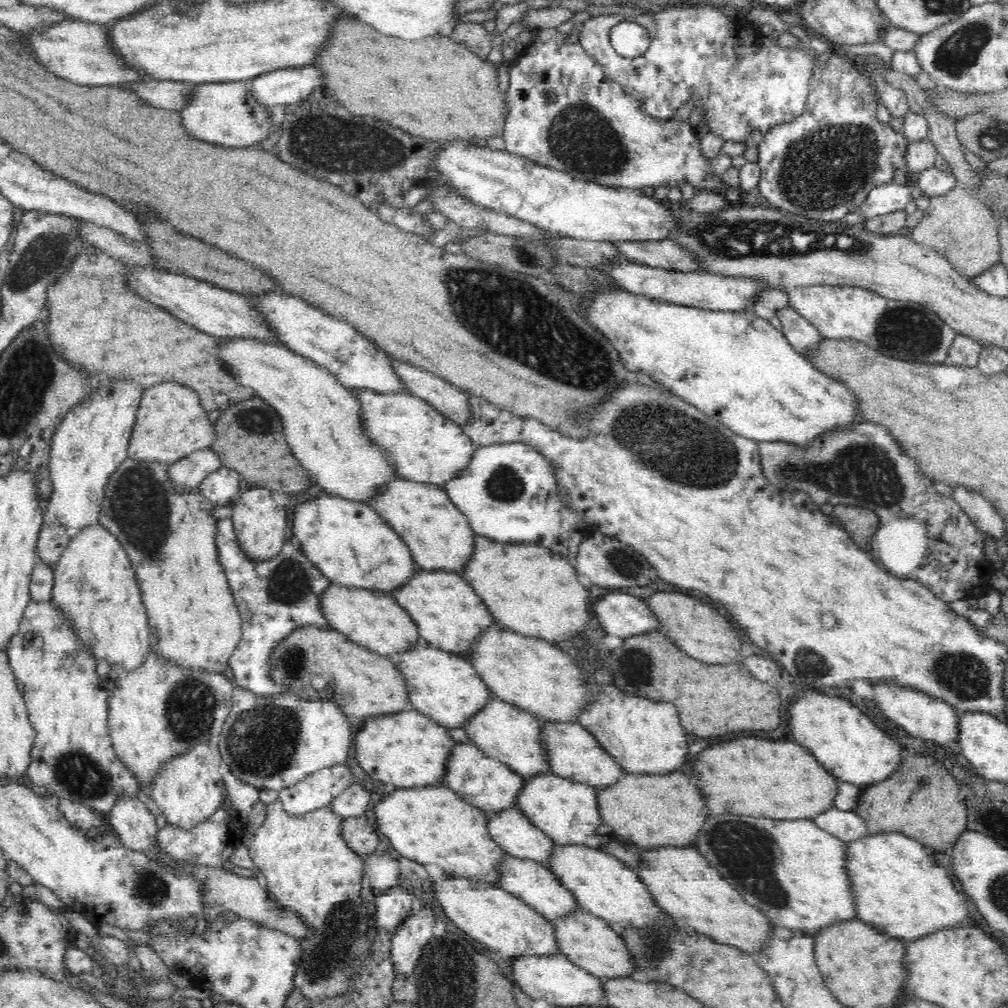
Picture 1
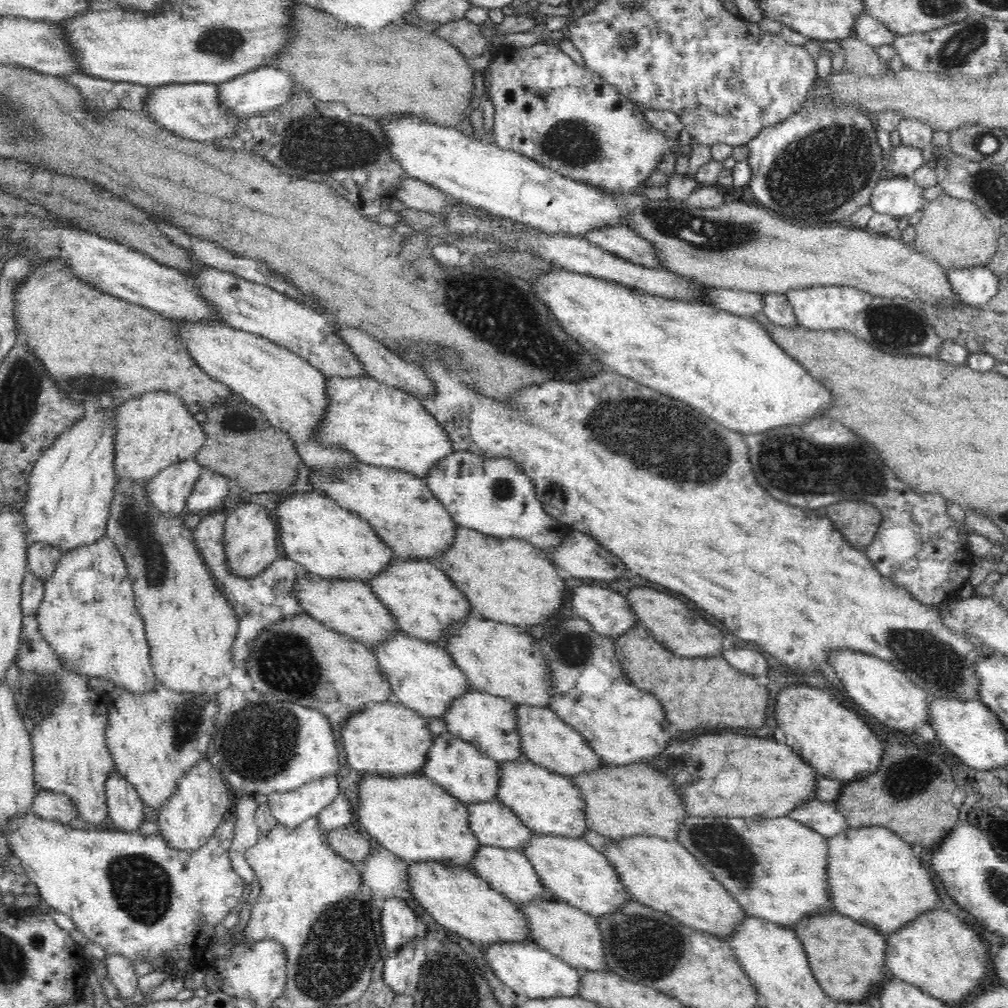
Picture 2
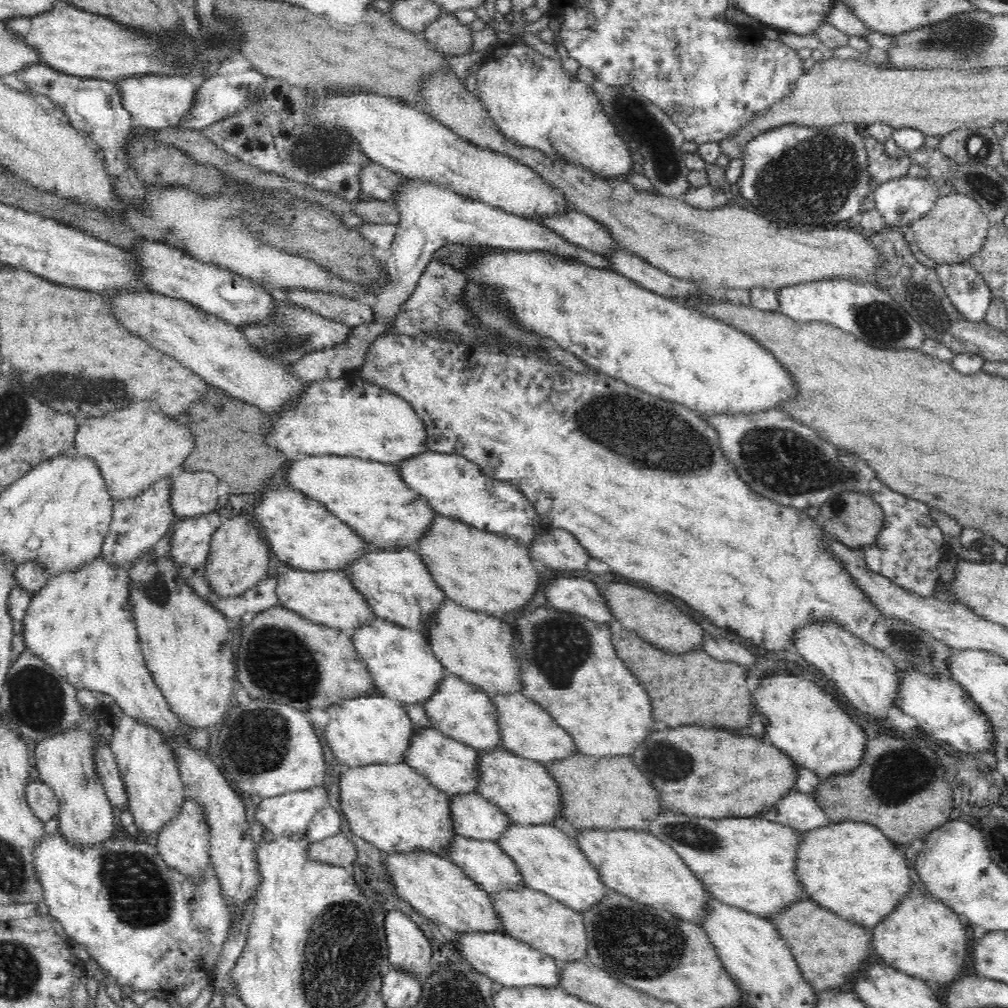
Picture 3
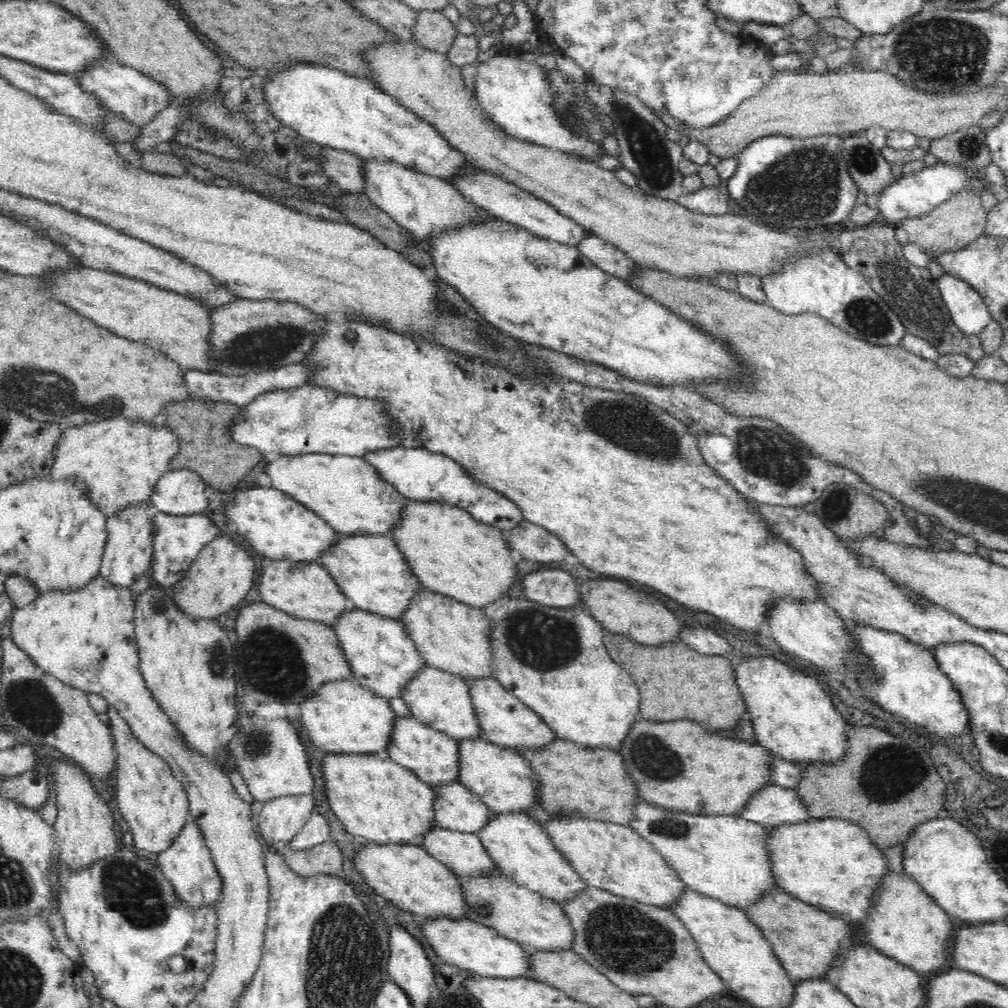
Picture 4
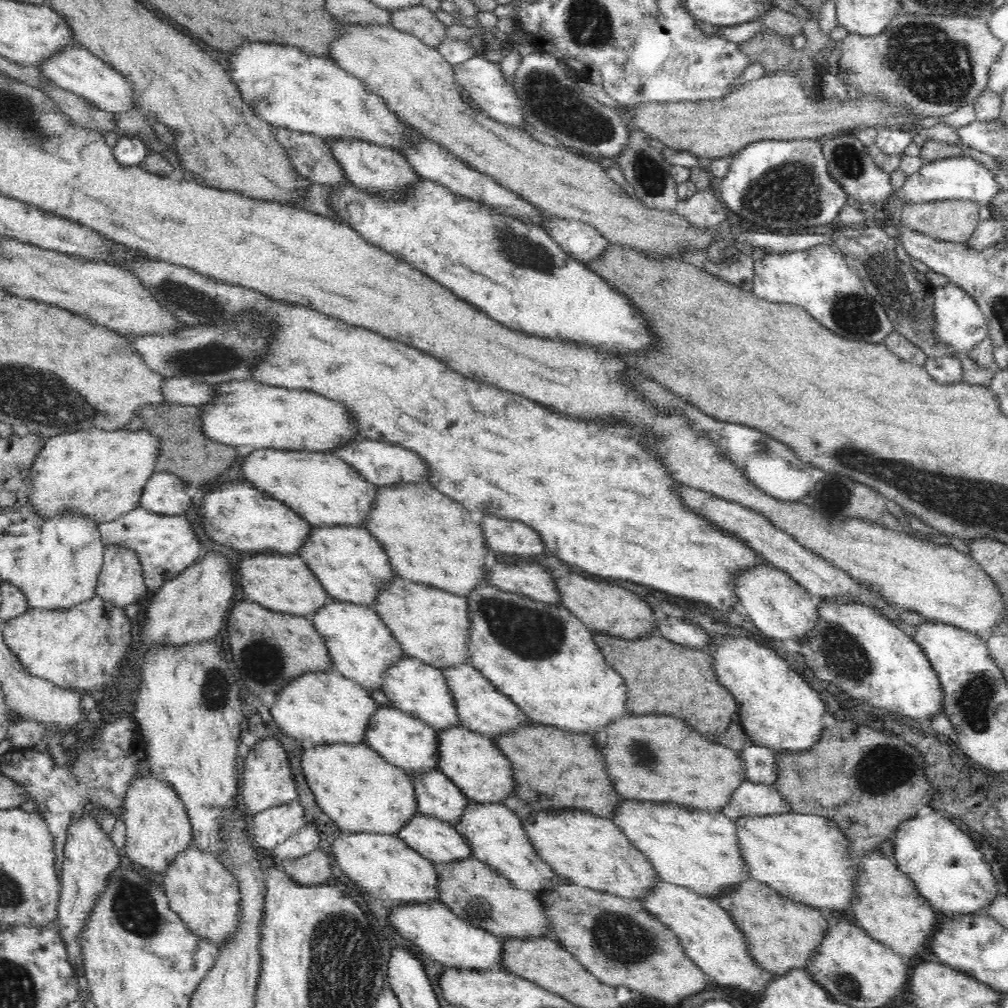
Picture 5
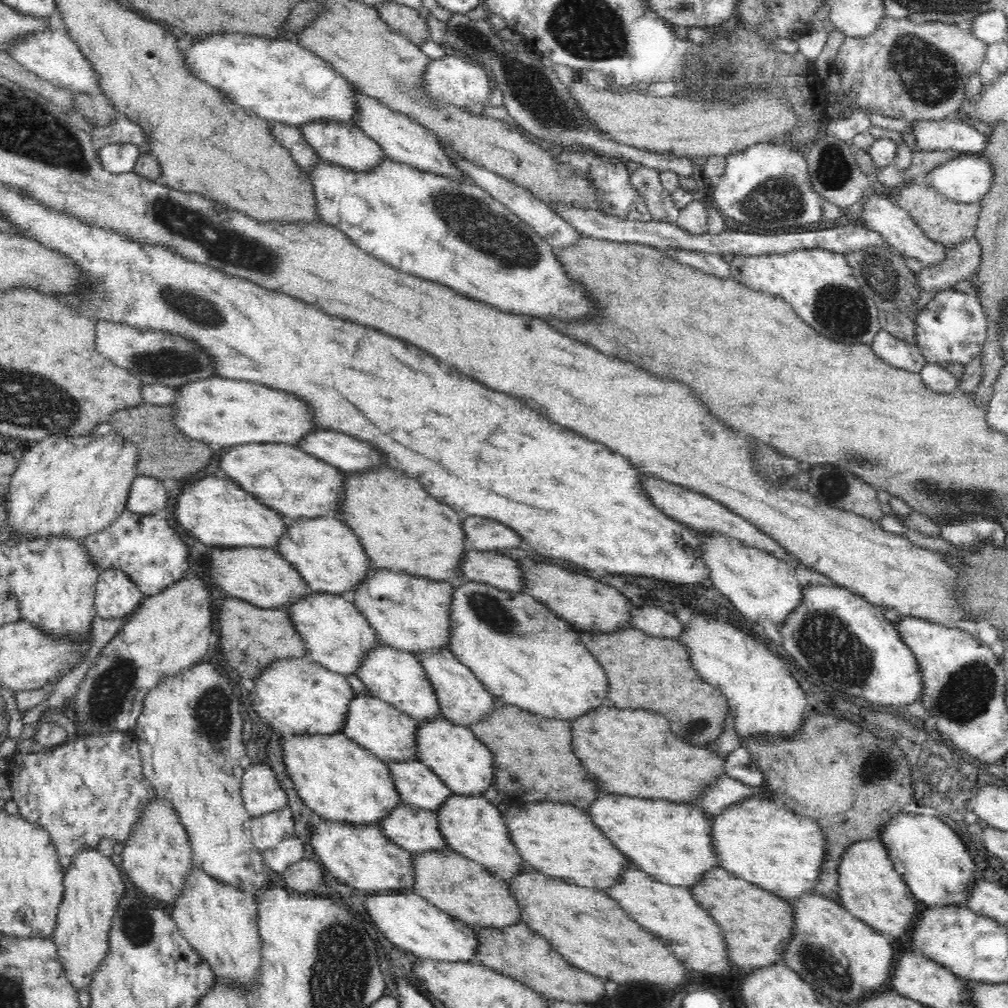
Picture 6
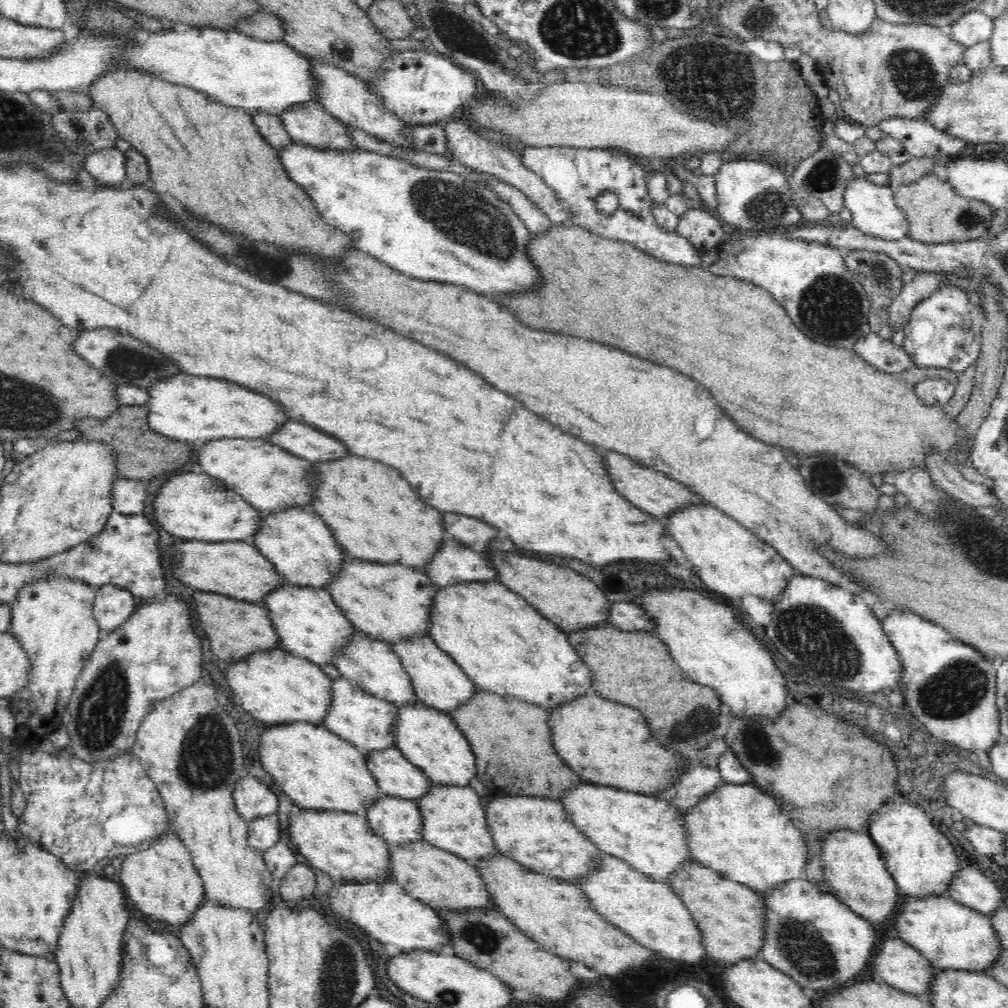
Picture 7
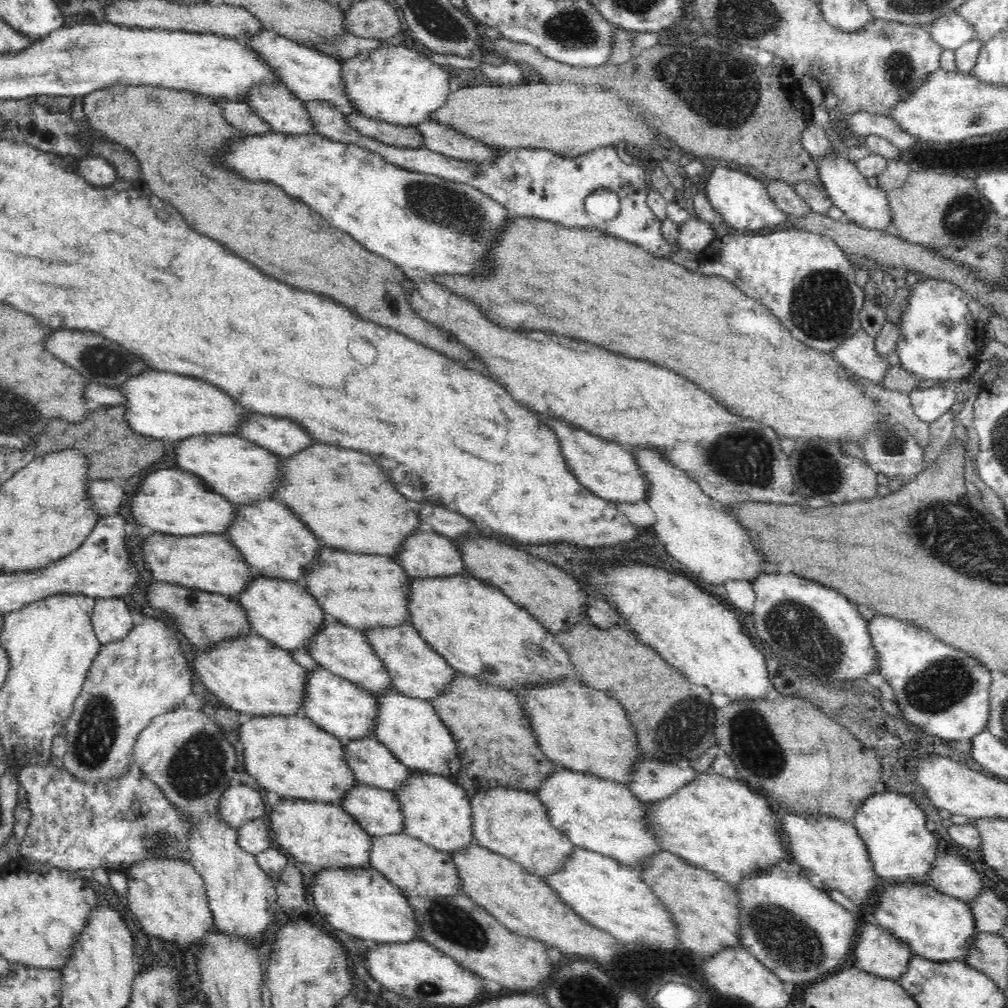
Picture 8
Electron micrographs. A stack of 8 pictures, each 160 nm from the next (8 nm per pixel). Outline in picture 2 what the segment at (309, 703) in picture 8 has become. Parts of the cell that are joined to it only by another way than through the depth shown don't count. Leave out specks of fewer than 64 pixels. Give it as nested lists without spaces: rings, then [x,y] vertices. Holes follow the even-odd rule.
[[[450,732],[436,736],[428,752],[428,764],[424,766],[424,776],[432,779],[436,785],[465,805],[493,802],[499,798],[501,792],[500,763]]]

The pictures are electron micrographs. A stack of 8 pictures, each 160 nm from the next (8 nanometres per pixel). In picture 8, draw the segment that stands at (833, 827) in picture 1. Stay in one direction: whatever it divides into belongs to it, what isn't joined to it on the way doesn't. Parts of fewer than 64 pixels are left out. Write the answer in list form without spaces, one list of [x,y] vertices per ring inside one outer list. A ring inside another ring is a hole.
[[[646,762],[634,768],[634,780],[628,786],[645,803],[657,804],[700,778],[700,772],[685,763]]]

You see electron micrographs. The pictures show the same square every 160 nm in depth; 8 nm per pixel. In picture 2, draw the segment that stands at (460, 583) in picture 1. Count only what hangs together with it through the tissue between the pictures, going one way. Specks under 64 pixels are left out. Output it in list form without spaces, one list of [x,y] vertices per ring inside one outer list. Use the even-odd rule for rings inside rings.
[[[397,558],[369,584],[382,603],[390,609],[390,613],[398,619],[401,632],[424,642],[439,645],[450,642],[450,628],[456,624],[464,624],[470,614],[475,615],[468,596],[460,592],[446,571],[429,560]]]

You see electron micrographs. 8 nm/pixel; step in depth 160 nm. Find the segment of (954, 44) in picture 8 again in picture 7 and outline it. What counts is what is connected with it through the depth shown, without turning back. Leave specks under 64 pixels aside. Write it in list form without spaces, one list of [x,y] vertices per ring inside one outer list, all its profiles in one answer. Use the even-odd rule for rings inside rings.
[[[972,11],[960,16],[956,22],[947,27],[950,37],[968,46],[974,46],[989,40],[994,32],[994,22],[984,11]]]

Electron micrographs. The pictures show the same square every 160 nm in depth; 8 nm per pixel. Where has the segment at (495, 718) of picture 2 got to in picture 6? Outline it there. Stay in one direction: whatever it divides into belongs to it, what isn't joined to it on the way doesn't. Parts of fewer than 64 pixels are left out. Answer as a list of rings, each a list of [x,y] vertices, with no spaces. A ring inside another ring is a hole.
[[[387,645],[378,646],[370,654],[366,654],[364,664],[356,672],[356,676],[362,680],[372,697],[387,702],[416,720],[426,722],[443,718],[436,689],[426,673],[426,667],[414,653],[396,650]]]

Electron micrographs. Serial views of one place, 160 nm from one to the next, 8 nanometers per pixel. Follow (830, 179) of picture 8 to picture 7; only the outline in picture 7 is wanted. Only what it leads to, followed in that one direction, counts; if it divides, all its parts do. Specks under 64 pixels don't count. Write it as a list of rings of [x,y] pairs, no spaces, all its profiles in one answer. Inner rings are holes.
[[[854,178],[846,188],[844,200],[844,206],[851,212],[851,226],[884,240],[898,241],[909,238],[910,223],[906,219],[906,213],[896,204],[894,189],[889,185],[879,186],[866,178]]]

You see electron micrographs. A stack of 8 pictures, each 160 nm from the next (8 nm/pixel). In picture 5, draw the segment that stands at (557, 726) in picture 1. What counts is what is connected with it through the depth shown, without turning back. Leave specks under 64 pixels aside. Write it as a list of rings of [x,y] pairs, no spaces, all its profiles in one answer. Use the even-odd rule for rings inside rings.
[[[470,663],[460,664],[460,666],[442,669],[442,671],[444,671],[448,685],[452,687],[452,693],[456,697],[460,726],[495,740],[498,736],[516,732],[516,730],[530,726],[532,723],[529,716],[508,695],[496,690],[490,679],[482,675],[482,671],[474,665]]]

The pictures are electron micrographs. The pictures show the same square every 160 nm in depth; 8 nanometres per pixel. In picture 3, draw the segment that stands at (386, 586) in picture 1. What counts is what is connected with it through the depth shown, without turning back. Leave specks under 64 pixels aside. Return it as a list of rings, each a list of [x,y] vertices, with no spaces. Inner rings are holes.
[[[296,489],[286,490],[286,492],[268,492],[266,498],[260,500],[258,510],[254,510],[252,520],[255,520],[260,527],[261,534],[270,543],[271,554],[277,556],[282,566],[287,564],[289,567],[306,572],[346,571],[346,568],[352,566],[358,558],[368,554],[369,547],[373,549],[356,529],[330,512],[322,501],[311,499],[300,491],[296,492]]]

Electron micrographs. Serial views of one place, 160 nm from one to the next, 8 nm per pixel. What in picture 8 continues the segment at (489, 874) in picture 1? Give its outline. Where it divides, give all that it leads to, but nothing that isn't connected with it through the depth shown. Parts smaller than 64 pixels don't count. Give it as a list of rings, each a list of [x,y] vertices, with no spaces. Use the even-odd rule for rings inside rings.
[[[301,714],[294,716],[256,716],[242,726],[244,764],[256,782],[266,790],[284,799],[301,799],[308,803],[342,805],[351,791],[360,784],[354,769],[346,759],[344,741],[322,730],[316,723]]]

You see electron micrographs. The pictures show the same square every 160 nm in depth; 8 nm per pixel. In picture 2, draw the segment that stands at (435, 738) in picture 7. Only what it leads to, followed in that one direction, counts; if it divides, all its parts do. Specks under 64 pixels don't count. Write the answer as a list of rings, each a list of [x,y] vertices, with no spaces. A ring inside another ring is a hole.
[[[528,758],[500,763],[500,777],[502,783],[498,800],[511,808],[535,834],[580,838],[590,832],[583,790],[572,780],[542,768]]]

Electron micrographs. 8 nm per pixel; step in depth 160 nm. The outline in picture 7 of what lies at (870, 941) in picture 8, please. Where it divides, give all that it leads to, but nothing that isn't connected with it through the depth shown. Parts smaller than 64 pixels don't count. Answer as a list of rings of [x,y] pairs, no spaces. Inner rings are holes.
[[[898,937],[882,941],[876,949],[876,956],[869,969],[870,976],[889,984],[896,990],[925,999],[928,999],[934,992],[934,982],[938,978],[938,973],[939,970],[925,956],[922,956],[922,953]]]

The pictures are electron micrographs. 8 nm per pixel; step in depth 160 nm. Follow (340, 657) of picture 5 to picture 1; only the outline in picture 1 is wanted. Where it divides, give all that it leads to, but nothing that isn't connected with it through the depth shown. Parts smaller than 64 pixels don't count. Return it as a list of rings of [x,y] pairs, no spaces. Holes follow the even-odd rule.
[[[419,645],[412,650],[398,652],[394,659],[406,679],[406,689],[413,708],[444,728],[464,729],[496,697],[467,657],[429,645]]]

